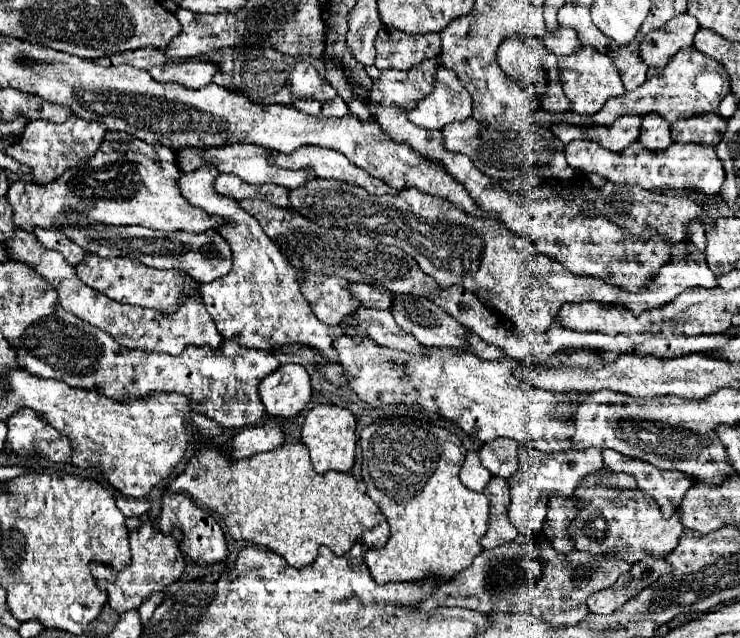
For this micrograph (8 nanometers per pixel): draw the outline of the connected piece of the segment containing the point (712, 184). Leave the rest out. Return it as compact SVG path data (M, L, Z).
M574 140L572 144L566 144L564 152L566 152L568 164L580 172L586 172L586 174L594 172L604 176L610 182L640 186L646 190L696 188L706 194L718 194L724 182L724 168L722 168L722 162L716 158L716 152L712 146L674 142L672 146L668 146L668 150L650 152L650 150L644 150L644 146L640 146L640 142L636 140L632 142L632 146L626 146L622 152L612 152L592 140Z

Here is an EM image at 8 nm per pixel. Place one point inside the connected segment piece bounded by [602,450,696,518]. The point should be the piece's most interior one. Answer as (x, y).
(668, 487)

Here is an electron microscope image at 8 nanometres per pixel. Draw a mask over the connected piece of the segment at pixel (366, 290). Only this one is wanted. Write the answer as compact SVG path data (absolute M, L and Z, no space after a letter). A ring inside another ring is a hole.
M350 284L352 296L366 308L388 308L388 302L392 302L390 292L366 284Z

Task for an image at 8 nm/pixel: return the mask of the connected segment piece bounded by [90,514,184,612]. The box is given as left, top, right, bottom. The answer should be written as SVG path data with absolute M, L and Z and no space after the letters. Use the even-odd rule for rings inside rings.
M142 514L140 522L142 524L130 532L130 562L122 570L116 570L102 562L90 564L92 576L108 592L108 604L118 612L138 608L142 604L142 600L148 598L150 592L164 590L168 584L178 580L184 572L184 558L182 558L182 552L178 546L180 534L166 536L164 532L154 528L148 514Z

